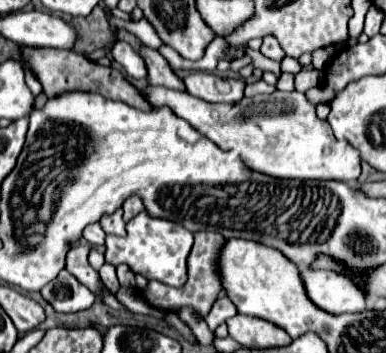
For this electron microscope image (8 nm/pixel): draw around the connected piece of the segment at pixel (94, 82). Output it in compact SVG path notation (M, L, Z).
M25 47L23 51L25 51L25 61L31 63L31 69L39 77L39 81L43 85L43 91L49 99L59 97L61 93L67 93L67 91L85 91L85 93L97 93L97 95L103 95L107 99L129 103L131 107L135 107L139 111L153 111L153 107L147 103L147 99L143 99L141 91L115 67L103 67L95 61L89 61L87 57L83 57L79 53L65 51L65 49Z

